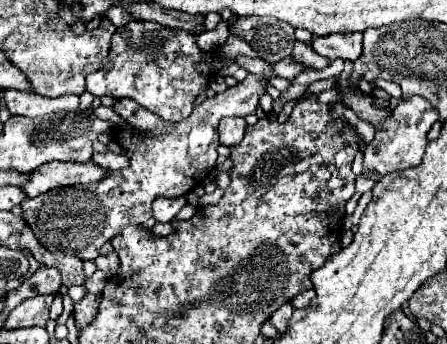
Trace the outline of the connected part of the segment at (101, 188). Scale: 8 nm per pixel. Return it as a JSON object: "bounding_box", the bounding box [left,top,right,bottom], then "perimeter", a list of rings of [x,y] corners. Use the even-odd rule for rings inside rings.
{"bounding_box":[20,74,268,260],"perimeter":[[[248,74],[246,80],[238,82],[234,88],[224,90],[222,94],[216,94],[214,98],[206,98],[202,100],[194,112],[184,118],[182,122],[164,122],[162,118],[156,118],[156,114],[152,114],[150,110],[144,110],[138,102],[132,102],[132,98],[120,98],[114,102],[112,110],[116,114],[120,114],[126,122],[126,126],[114,126],[112,132],[112,140],[116,144],[120,144],[122,154],[128,156],[130,166],[124,170],[116,170],[116,172],[108,172],[108,178],[102,178],[100,182],[92,184],[92,186],[70,186],[70,188],[56,188],[50,192],[44,192],[36,198],[26,198],[20,206],[22,206],[22,218],[26,220],[26,224],[32,228],[32,232],[36,234],[36,238],[42,242],[44,248],[48,248],[50,252],[64,252],[64,254],[72,254],[80,260],[94,260],[100,256],[100,246],[108,240],[112,240],[116,234],[120,234],[120,230],[124,230],[130,224],[142,224],[152,216],[152,202],[156,198],[178,198],[178,196],[186,196],[188,192],[194,190],[196,186],[196,178],[198,182],[204,182],[208,178],[208,174],[214,170],[216,166],[216,158],[218,152],[214,148],[218,148],[218,122],[224,116],[248,116],[254,114],[260,96],[266,92],[264,84],[268,80],[256,74]]]}

